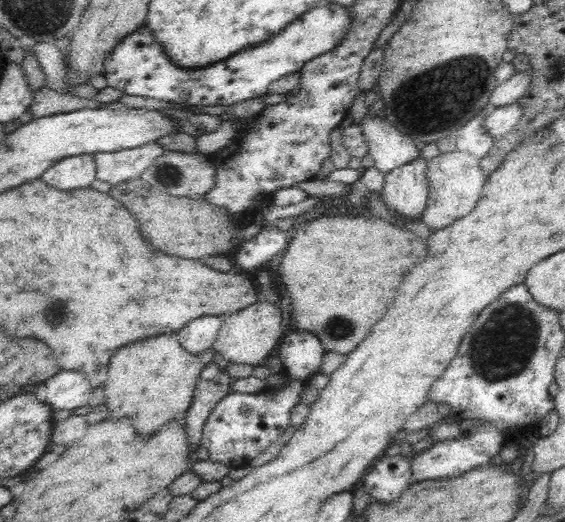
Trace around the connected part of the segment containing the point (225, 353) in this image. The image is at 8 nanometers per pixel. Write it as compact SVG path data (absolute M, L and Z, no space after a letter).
M258 300L242 310L223 315L223 324L209 353L215 351L230 363L252 364L252 366L263 364L266 358L275 354L281 344L284 334L282 329L283 310L284 302L272 303Z

